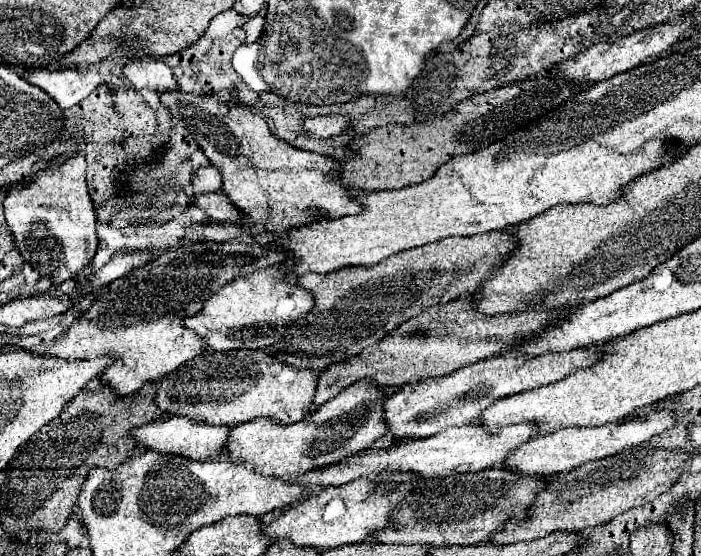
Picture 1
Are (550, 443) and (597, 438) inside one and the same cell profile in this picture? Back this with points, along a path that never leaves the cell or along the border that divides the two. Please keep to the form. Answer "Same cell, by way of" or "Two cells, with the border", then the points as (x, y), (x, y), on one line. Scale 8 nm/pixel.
Same cell, by way of (584, 450)

